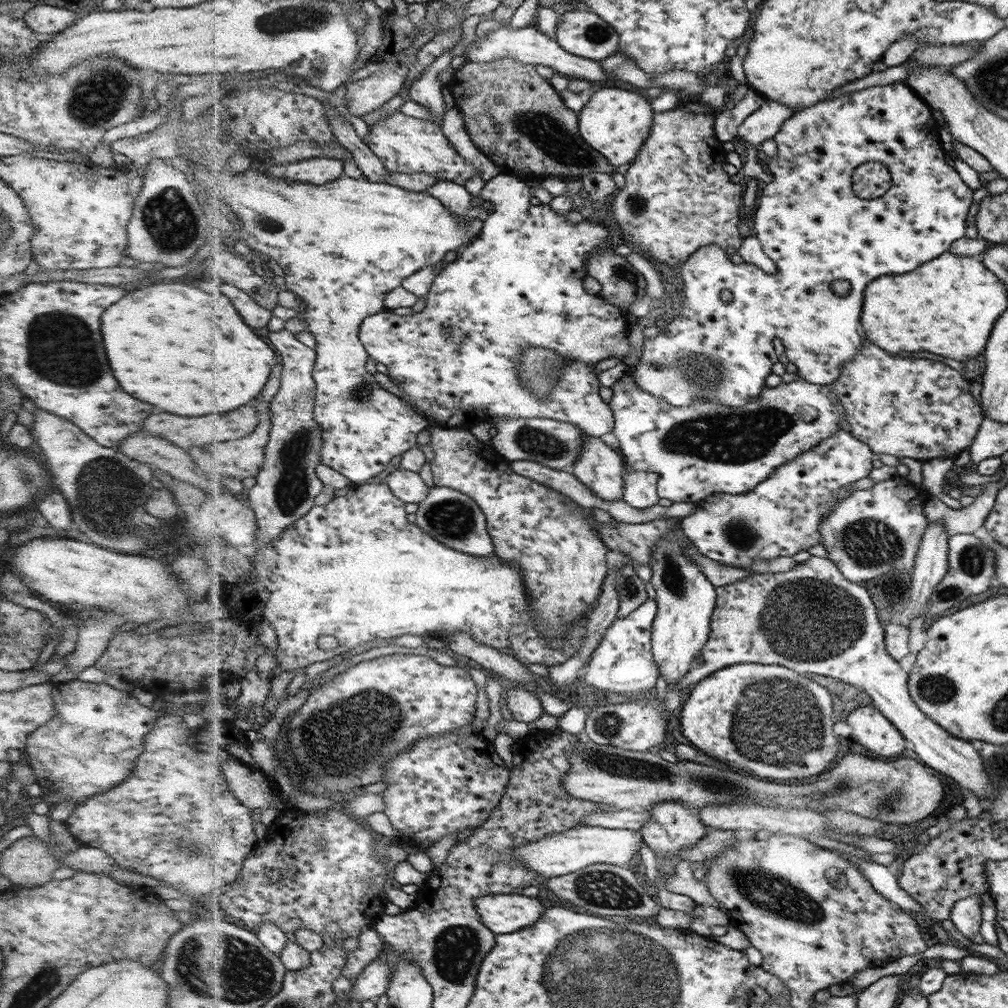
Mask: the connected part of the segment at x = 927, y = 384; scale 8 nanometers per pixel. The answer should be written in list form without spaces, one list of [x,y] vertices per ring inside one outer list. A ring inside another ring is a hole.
[[[866,340],[861,351],[848,363],[838,380],[828,385],[837,393],[840,403],[845,407],[845,420],[850,424],[850,432],[858,440],[865,441],[874,456],[892,454],[898,458],[954,459],[958,452],[968,450],[978,432],[984,416],[980,405],[970,394],[970,386],[965,377],[954,367],[941,361],[924,358],[896,358],[894,353],[884,352]]]

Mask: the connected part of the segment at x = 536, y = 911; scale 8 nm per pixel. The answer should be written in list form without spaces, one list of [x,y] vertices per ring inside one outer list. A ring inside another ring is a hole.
[[[494,894],[477,898],[481,920],[495,933],[506,934],[532,926],[545,912],[537,897],[518,894]]]

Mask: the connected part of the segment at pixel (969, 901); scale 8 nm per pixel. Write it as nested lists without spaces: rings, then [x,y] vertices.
[[[980,895],[967,896],[954,903],[949,918],[956,930],[966,938],[976,935],[982,922],[982,901]]]

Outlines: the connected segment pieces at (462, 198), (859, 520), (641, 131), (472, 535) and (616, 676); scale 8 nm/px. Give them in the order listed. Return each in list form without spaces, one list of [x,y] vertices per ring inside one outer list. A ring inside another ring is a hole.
[[[450,180],[437,182],[427,192],[442,200],[452,212],[460,216],[459,219],[467,221],[481,217],[473,209],[470,210],[470,199],[473,197],[473,194],[461,185],[456,184],[456,182]]]
[[[897,475],[896,477],[891,478],[890,480],[884,480],[882,482],[877,482],[872,488],[867,488],[866,490],[854,491],[852,494],[840,499],[839,503],[834,507],[834,510],[821,522],[819,531],[821,532],[821,544],[824,546],[827,552],[827,558],[833,561],[835,565],[841,572],[853,583],[861,584],[864,580],[872,580],[879,578],[882,575],[889,574],[892,571],[908,571],[912,572],[915,566],[916,556],[920,552],[920,546],[922,544],[922,538],[926,535],[928,531],[928,519],[925,514],[922,514],[922,502],[916,502],[916,498],[912,496],[912,488],[906,486],[906,482],[902,482],[901,477]]]
[[[619,87],[596,89],[586,106],[579,110],[580,134],[586,140],[586,144],[590,144],[596,152],[602,153],[614,168],[629,162],[632,164],[652,132],[654,112],[650,103],[648,99],[642,98],[642,95]]]
[[[434,486],[428,498],[419,504],[416,512],[418,526],[435,536],[439,541],[474,556],[487,556],[495,552],[494,543],[487,529],[487,520],[482,509],[472,498],[449,486]]]
[[[652,596],[644,605],[638,607],[637,611],[634,611],[632,615],[628,615],[624,619],[615,619],[615,622],[600,639],[596,652],[590,656],[588,666],[583,668],[584,682],[597,687],[601,693],[616,692],[616,694],[622,694],[622,696],[631,696],[632,701],[636,696],[644,696],[646,692],[650,692],[654,688],[654,684],[656,684],[656,680],[659,677],[658,674],[661,673],[657,662],[654,661],[652,650],[653,624],[657,617],[656,612],[658,612],[654,599],[654,596]]]

